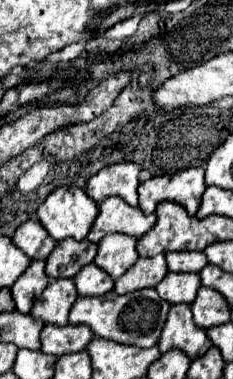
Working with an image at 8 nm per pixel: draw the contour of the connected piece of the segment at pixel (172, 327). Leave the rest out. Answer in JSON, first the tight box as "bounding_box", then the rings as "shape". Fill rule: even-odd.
{"bounding_box":[157,304,213,360],"shape":[[[175,304],[169,310],[169,318],[163,326],[157,346],[161,352],[179,348],[193,360],[197,356],[203,356],[213,344],[207,336],[207,330],[199,328],[193,322],[191,306],[189,304]]]}

